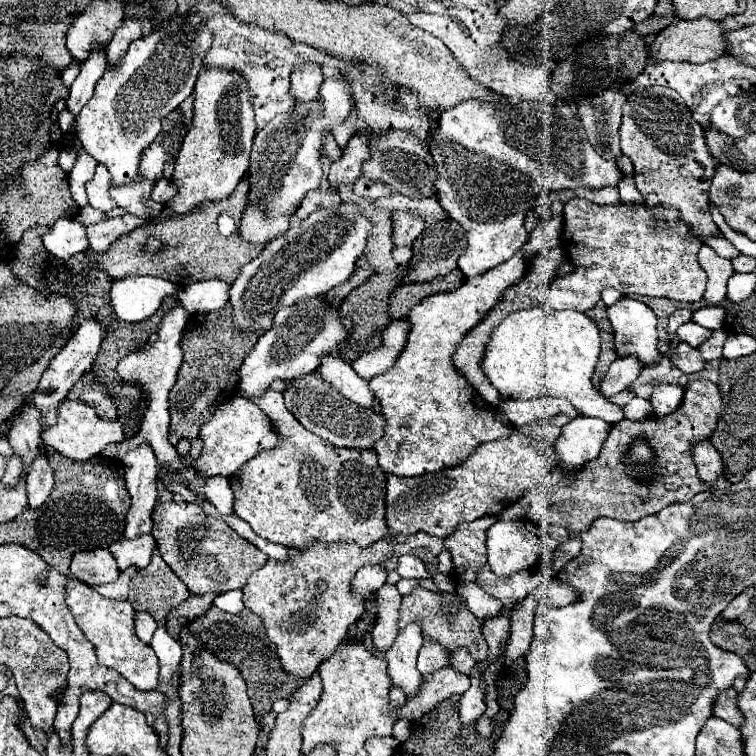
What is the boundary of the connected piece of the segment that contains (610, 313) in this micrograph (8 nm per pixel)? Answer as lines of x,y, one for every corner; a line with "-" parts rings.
623,296
613,306
607,308
607,318
613,326
617,356
637,356
643,368
651,368
657,362
661,362
663,354
657,348
657,316
647,304

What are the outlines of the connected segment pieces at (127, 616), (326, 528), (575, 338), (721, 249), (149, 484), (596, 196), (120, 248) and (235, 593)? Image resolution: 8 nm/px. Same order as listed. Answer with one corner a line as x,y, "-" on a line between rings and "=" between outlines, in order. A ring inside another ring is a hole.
75,576
69,578
69,584
65,586
65,602
83,630
86,638
95,644
97,660
103,666
109,666
117,670
125,680
129,680
137,690
153,690
157,688
157,674
159,674
159,662
157,654
153,652
151,646
141,642
137,634
133,632
133,616
137,610
131,606
131,602
121,602
113,598
105,598
87,584
81,584
75,580
=
269,390
251,402
255,402
275,422
275,428
281,434
281,442
277,448
265,450
253,460
245,462
243,468
229,478
235,492
237,516
243,518
257,536
269,542
293,546
297,550
311,548
311,544
317,540
329,544
355,542
361,548
383,540
389,534
389,528
385,518
385,472
377,462
377,454
373,450
337,448
321,440
317,434
309,432
295,420
295,416
285,408
283,394
275,390
=
537,304
501,320
499,328
489,336
481,368
505,400
531,400
541,396
565,398
579,414
597,416
615,424
623,420
623,410
601,396
591,384
593,368
599,358
599,342
597,324
583,312
559,312
547,304
=
721,234
715,236
715,238
709,238
705,244
709,244
723,258
735,258
735,256
739,256
739,250
727,238
723,238
=
139,444
129,450
121,462
125,464
125,482
131,494
131,508
127,512
125,538
133,540
151,532
153,508
157,504
157,458
149,444
=
579,188
575,190
579,198
587,198
597,204
617,204
619,202
619,192
617,188
601,188
601,190
589,190
589,188
=
241,180
229,200
225,198
221,202
203,204
201,208
197,208
197,212
173,216
159,224
145,224
131,234
119,238
113,248
103,256
97,256
93,250
87,250
85,254
115,280
125,276
157,276
177,286
189,286
199,280
219,278
227,284
233,284
241,266
257,258
257,254
263,250
263,246
259,248
255,244
247,244
237,234
239,220
247,202
247,192
249,182
-
149,236
157,236
165,244
165,248
161,248
161,252
145,252
145,240
149,240
=
241,589
231,590
231,592
223,592
215,598
215,606
223,612
229,612
229,614
237,614
241,612
245,606
243,606
243,592

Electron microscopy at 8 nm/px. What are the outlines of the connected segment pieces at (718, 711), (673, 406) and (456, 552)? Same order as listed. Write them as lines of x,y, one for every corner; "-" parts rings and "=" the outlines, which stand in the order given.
729,688
729,690
721,692
717,696
717,702
715,702
713,712
715,712
717,718
723,718
725,722
729,722
735,728
741,728
743,716
741,716
741,710
737,708
737,690
735,688
=
655,386
651,394
651,404
657,416
669,416
677,412
677,406
681,406
681,400
685,396
685,390
681,386
=
483,516
473,522
463,522
457,530
447,536
444,547
448,547
453,562
453,572
449,574
459,584
477,582
477,574
487,566
485,536
487,528
497,522
497,516

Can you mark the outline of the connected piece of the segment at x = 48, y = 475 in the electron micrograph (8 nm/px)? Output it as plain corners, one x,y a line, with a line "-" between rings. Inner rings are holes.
41,446
41,452
33,460
31,470
25,478
25,486
27,486
27,496
29,496
31,508
41,506
47,500
47,496
51,494
51,490
53,490
53,468
49,466
49,456
45,452
45,446

